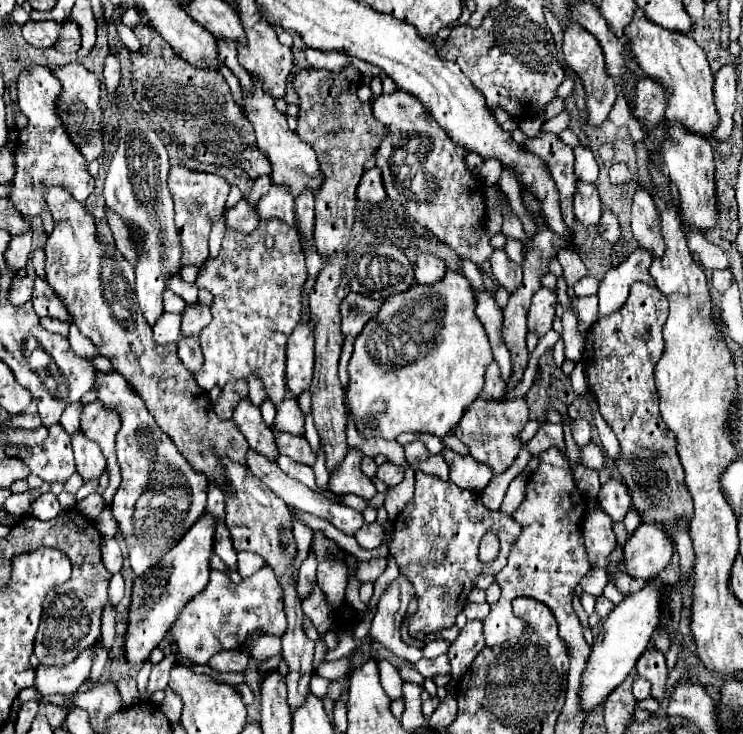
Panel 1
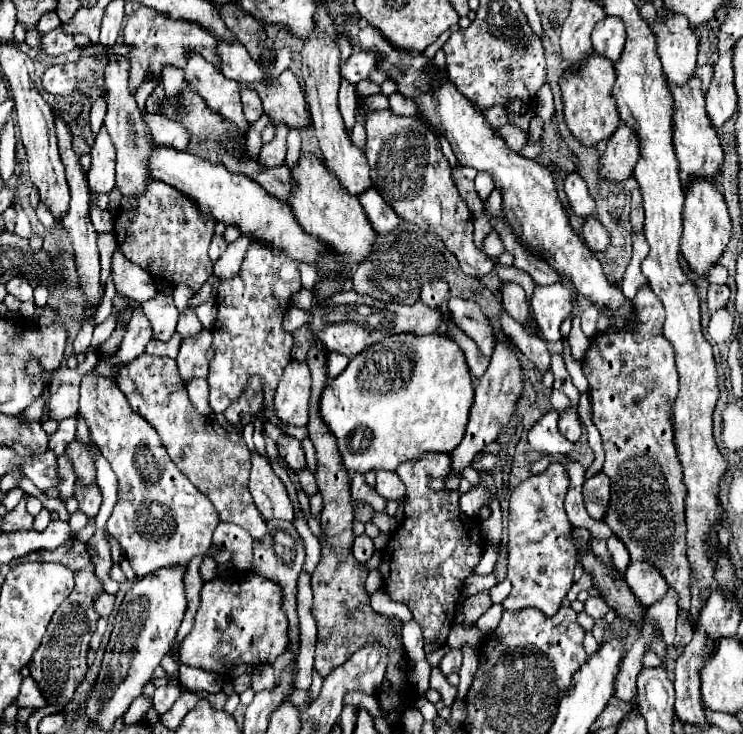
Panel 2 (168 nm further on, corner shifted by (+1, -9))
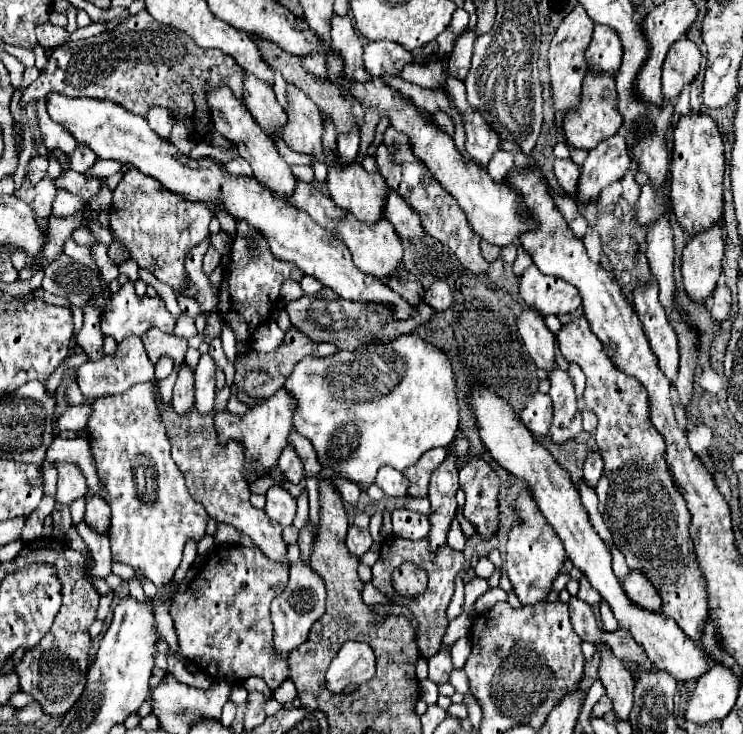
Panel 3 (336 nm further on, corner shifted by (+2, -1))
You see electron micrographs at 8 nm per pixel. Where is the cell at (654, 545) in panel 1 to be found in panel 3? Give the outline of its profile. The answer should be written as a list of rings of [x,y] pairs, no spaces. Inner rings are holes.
[[[632,569],[626,579],[622,581],[622,587],[626,589],[626,595],[642,605],[644,609],[650,609],[650,611],[660,611],[662,607],[662,599],[658,597],[658,591],[654,589],[654,585],[650,583],[650,579],[638,571],[638,569]]]

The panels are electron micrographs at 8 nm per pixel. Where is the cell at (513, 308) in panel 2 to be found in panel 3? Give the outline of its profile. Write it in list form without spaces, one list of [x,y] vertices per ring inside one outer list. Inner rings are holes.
[[[522,311],[518,315],[518,331],[524,339],[524,345],[530,353],[530,357],[534,359],[534,363],[544,369],[550,371],[554,365],[554,333],[546,327],[544,317],[538,311]]]

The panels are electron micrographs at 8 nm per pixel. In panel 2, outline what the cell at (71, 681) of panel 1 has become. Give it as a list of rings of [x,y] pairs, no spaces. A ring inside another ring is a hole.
[[[25,677],[21,683],[21,689],[19,689],[19,697],[15,697],[13,705],[35,709],[35,707],[45,707],[47,701],[43,699],[43,693],[35,685],[35,681],[31,677]]]

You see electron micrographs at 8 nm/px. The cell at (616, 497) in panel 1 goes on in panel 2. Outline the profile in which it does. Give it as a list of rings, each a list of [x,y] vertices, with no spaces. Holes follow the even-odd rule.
[[[597,473],[591,479],[585,479],[583,501],[591,517],[599,521],[603,519],[609,505],[609,495],[611,495],[611,487],[609,487],[609,477],[605,473]]]

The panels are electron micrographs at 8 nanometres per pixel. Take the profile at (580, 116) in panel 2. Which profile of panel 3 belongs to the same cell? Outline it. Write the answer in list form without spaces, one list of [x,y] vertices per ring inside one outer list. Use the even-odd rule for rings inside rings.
[[[588,71],[586,81],[582,85],[578,107],[570,109],[562,121],[562,129],[564,135],[568,137],[568,143],[582,149],[594,149],[600,141],[618,133],[620,127],[622,127],[622,117],[618,117],[618,111],[614,109],[614,77],[608,73]]]

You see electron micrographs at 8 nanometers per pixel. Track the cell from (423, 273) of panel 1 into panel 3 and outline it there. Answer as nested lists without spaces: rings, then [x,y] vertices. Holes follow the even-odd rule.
[[[434,281],[424,295],[424,303],[428,303],[430,307],[434,307],[436,311],[444,311],[450,307],[452,303],[452,291],[446,285],[446,281]]]

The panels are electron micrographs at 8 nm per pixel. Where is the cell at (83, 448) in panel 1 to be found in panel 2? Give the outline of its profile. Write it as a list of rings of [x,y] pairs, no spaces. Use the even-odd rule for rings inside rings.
[[[79,483],[75,485],[75,499],[79,501],[79,511],[83,511],[87,517],[95,517],[99,513],[101,507],[101,491],[97,485],[91,487],[79,487]]]

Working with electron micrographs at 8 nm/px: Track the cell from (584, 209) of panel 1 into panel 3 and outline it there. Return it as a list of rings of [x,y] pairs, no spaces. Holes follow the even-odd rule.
[[[556,159],[554,161],[554,173],[558,177],[560,187],[566,191],[566,195],[574,197],[578,189],[578,179],[580,179],[580,167],[572,159]]]

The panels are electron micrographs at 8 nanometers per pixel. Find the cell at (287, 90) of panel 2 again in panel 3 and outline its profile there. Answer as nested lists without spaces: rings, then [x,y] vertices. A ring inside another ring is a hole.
[[[290,83],[286,85],[286,95],[288,95],[290,107],[286,111],[288,113],[288,121],[286,121],[286,125],[280,127],[282,139],[294,151],[306,153],[306,155],[314,155],[314,157],[324,161],[324,157],[322,157],[322,111],[318,109],[318,105],[306,93],[302,93],[298,87],[294,87]]]

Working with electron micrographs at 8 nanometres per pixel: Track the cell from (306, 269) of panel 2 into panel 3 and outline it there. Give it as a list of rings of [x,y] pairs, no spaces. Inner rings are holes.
[[[304,275],[304,279],[300,281],[300,285],[302,285],[302,289],[304,289],[306,295],[314,295],[322,287],[322,283],[316,277],[312,277],[312,275]]]

